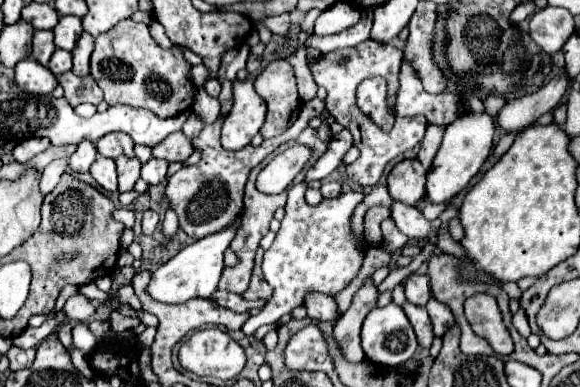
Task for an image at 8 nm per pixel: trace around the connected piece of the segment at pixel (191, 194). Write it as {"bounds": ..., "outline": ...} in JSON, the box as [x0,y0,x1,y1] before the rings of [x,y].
{"bounds":[166,98,324,240],"outline":[[[320,98],[308,100],[304,102],[298,120],[280,136],[264,140],[260,146],[244,146],[238,152],[230,152],[226,148],[222,148],[220,144],[220,128],[224,118],[220,116],[218,120],[214,120],[212,124],[206,124],[206,128],[200,132],[198,138],[192,140],[192,144],[196,148],[202,150],[202,158],[198,164],[194,166],[186,166],[182,170],[178,170],[176,174],[172,174],[168,178],[168,186],[166,186],[166,196],[170,200],[170,204],[174,206],[178,218],[180,218],[180,228],[194,240],[216,234],[228,226],[232,226],[240,212],[242,212],[242,198],[244,198],[244,186],[248,180],[248,174],[254,166],[258,166],[270,152],[274,152],[280,144],[288,142],[288,140],[296,140],[298,134],[308,126],[308,122],[316,116],[320,116],[324,112],[324,102]]]}

